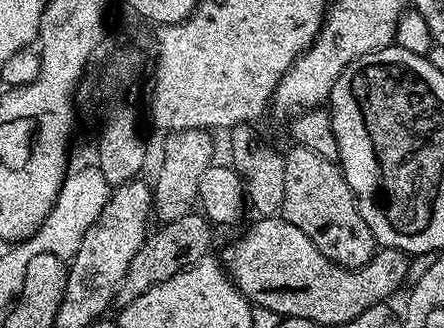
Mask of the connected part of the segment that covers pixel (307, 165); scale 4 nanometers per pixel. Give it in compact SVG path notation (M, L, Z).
M292 144L290 148L283 159L285 199L282 217L293 223L293 227L305 231L305 235L313 239L313 247L317 247L325 259L346 269L359 269L369 263L377 242L365 219L361 219L353 191L343 178L343 170L336 162L309 151L309 147Z

